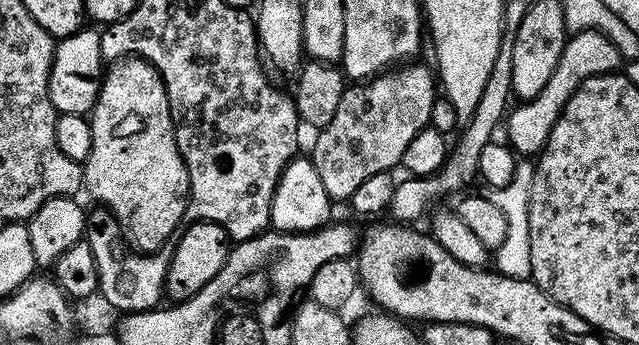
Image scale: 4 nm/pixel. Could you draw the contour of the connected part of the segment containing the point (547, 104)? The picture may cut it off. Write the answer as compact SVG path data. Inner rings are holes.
M596 30L573 33L566 41L564 50L560 54L560 62L556 66L552 78L548 78L548 86L544 86L544 90L540 90L540 94L536 94L536 98L519 103L517 105L519 108L511 107L509 109L504 120L504 132L506 128L507 137L505 136L505 139L510 147L514 149L515 153L526 158L541 152L556 118L562 114L563 106L568 102L568 98L572 98L572 94L577 88L588 78L599 76L605 72L619 71L623 64L622 55L604 34L600 34Z

